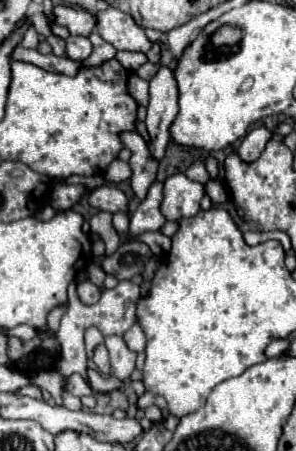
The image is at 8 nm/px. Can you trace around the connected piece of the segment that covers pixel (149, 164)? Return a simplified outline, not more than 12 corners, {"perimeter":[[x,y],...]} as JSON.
{"perimeter":[[122,133],[132,151],[132,191],[144,199],[156,181],[158,161],[140,133]]}

